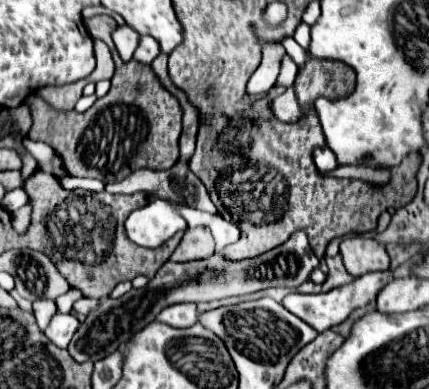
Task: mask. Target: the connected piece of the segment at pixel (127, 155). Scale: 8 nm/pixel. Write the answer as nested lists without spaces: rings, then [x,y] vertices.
[[[93,16],[85,22],[89,36],[103,40],[115,60],[111,90],[103,98],[97,98],[87,112],[57,112],[35,94],[25,100],[27,106],[31,106],[33,116],[29,138],[41,140],[49,144],[57,154],[61,154],[71,176],[99,178],[105,184],[119,182],[139,168],[173,168],[179,160],[179,134],[183,116],[177,98],[161,86],[151,66],[137,60],[121,62],[111,40],[111,26],[117,26],[111,16]]]

